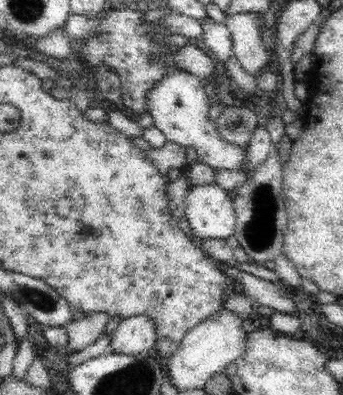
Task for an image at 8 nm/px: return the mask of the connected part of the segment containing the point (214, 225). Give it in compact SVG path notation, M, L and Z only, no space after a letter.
M216 183L191 188L185 217L192 232L202 240L226 240L233 235L236 215L233 201Z

